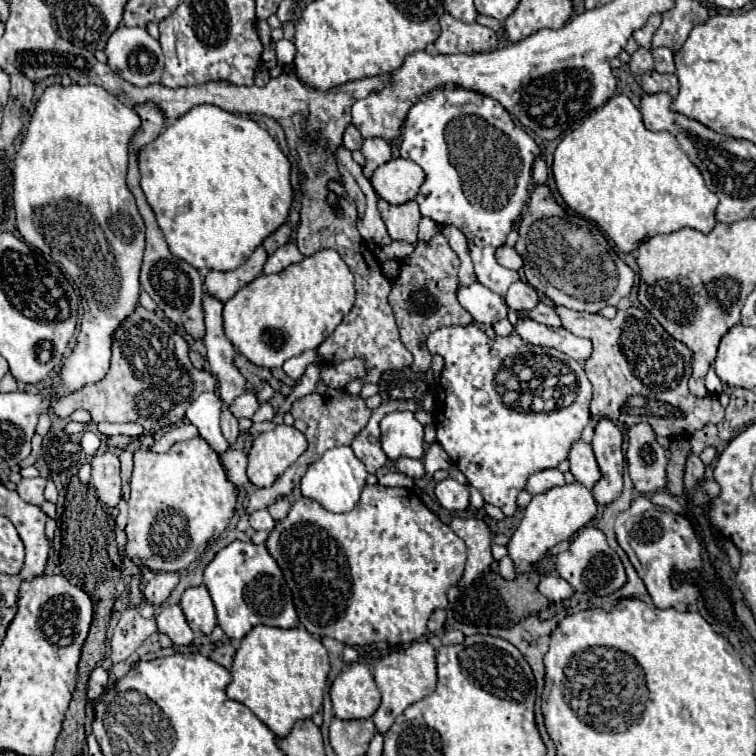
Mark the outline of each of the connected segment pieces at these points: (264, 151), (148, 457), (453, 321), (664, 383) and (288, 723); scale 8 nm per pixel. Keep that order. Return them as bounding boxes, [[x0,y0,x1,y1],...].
[[139,104,293,272],[125,436,237,572],[389,232,473,372],[555,306,725,438],[227,626,329,736]]

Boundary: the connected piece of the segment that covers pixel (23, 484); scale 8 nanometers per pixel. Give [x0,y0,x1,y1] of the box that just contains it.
[17,476,45,506]

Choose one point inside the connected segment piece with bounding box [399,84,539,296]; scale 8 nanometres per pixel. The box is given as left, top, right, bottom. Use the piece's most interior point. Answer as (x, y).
(477, 163)

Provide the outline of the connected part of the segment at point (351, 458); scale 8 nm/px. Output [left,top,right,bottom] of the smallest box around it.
[301,446,367,512]

